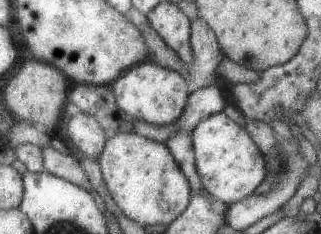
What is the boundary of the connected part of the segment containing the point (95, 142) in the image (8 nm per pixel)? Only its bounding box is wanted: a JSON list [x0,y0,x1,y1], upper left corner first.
[66,112,109,159]

